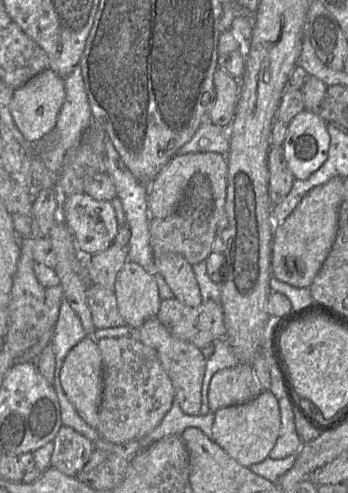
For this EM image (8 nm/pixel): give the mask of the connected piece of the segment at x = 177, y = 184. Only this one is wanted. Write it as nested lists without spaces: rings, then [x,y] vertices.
[[[197,152],[176,155],[148,187],[148,212],[150,217],[159,219],[164,219],[174,213],[183,198],[191,178],[198,173],[205,175],[209,180],[217,235],[221,235],[221,232],[225,229],[226,219],[225,201],[227,197],[228,176],[228,161],[226,155],[216,152]]]

